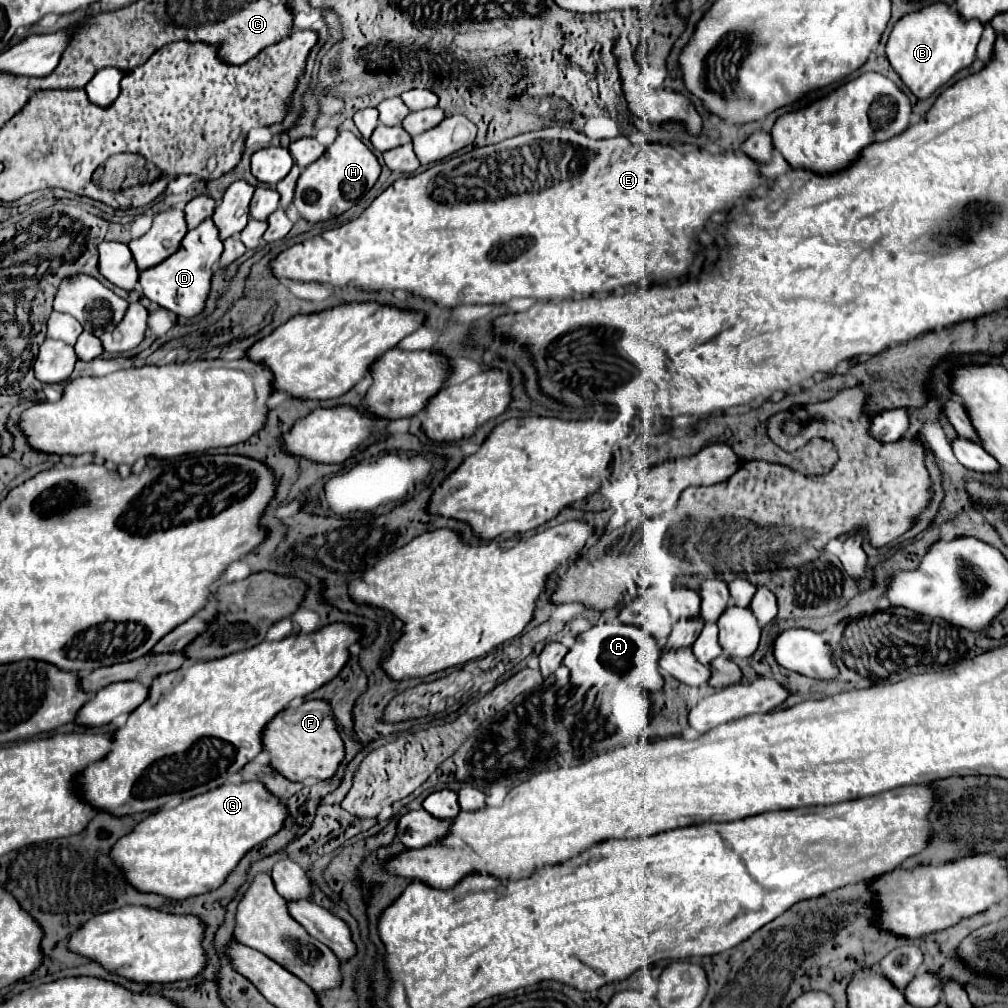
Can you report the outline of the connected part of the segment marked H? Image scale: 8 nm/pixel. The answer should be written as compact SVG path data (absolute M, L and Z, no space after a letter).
M341 131L337 139L325 149L321 159L303 169L297 181L293 205L297 207L301 217L307 219L309 223L327 221L353 207L359 201L359 197L375 185L379 173L381 165L377 157L369 151L369 147L361 139L357 139L351 131Z

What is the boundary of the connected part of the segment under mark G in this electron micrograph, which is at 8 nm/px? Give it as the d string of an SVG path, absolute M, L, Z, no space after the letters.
M227 783L173 809L151 813L111 847L111 861L135 891L183 901L219 887L249 849L279 831L283 817L285 805L271 799L259 783Z

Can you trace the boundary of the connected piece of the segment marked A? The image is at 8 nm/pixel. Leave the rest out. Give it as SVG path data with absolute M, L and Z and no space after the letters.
M625 623L593 625L585 633L577 635L575 645L563 659L563 663L571 669L571 683L577 687L641 683L647 691L657 691L663 685L663 679L657 671L657 661L659 661L659 647L655 639L641 627Z

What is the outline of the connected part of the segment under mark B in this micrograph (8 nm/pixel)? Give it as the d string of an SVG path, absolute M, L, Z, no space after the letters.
M945 3L923 7L921 11L901 17L887 41L885 53L893 71L909 87L917 99L927 99L933 91L943 87L957 71L969 67L975 61L975 47L983 33L979 21L959 19Z

